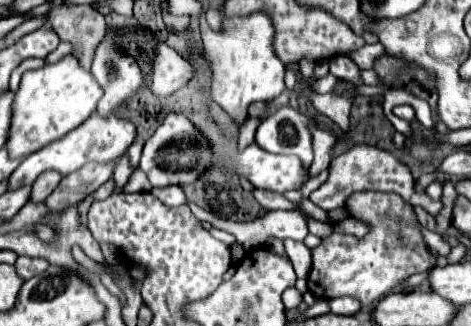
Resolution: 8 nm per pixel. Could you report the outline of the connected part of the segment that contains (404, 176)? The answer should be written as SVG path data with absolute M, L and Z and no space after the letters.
M355 144L353 148L349 148L341 156L333 158L331 166L329 166L327 182L321 184L315 192L311 192L309 200L313 204L325 206L325 210L335 210L335 208L345 206L347 196L351 196L353 192L361 192L361 190L395 192L403 200L407 200L409 204L423 206L433 216L437 216L443 210L443 202L441 200L431 200L427 194L419 194L415 190L415 180L413 180L411 170L409 170L407 164L399 162L389 150L383 150L383 148L377 148L377 146L369 146L369 144Z

